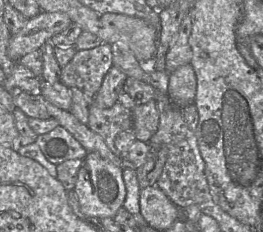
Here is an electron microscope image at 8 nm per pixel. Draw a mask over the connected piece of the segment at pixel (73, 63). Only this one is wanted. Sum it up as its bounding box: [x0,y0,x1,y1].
[60,43,112,98]

